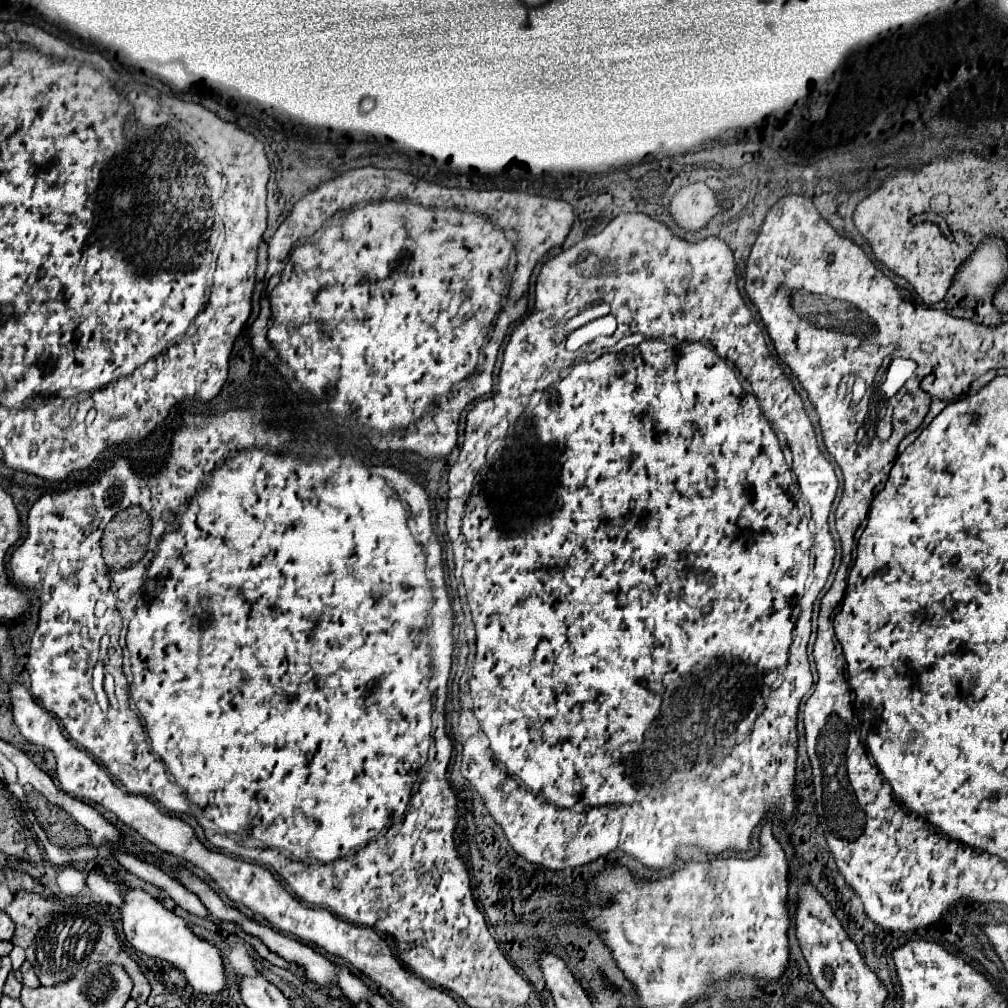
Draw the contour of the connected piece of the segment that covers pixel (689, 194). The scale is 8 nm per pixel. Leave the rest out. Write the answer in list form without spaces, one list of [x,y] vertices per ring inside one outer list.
[[[697,182],[697,184],[683,186],[671,198],[669,212],[681,228],[685,228],[689,232],[697,232],[705,224],[709,224],[709,220],[715,214],[721,212],[721,206],[719,206],[715,194],[711,192],[711,188],[703,182]]]

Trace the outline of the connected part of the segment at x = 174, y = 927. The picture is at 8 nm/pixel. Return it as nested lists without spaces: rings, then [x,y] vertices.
[[[123,886],[123,906],[121,906],[121,920],[125,928],[125,938],[131,942],[131,946],[147,956],[161,958],[177,966],[185,976],[187,982],[203,994],[217,994],[225,990],[225,968],[221,964],[219,950],[197,938],[183,922],[183,918],[175,916],[171,910],[167,910],[161,902],[157,902],[151,894],[147,894],[141,888],[129,888]]]

